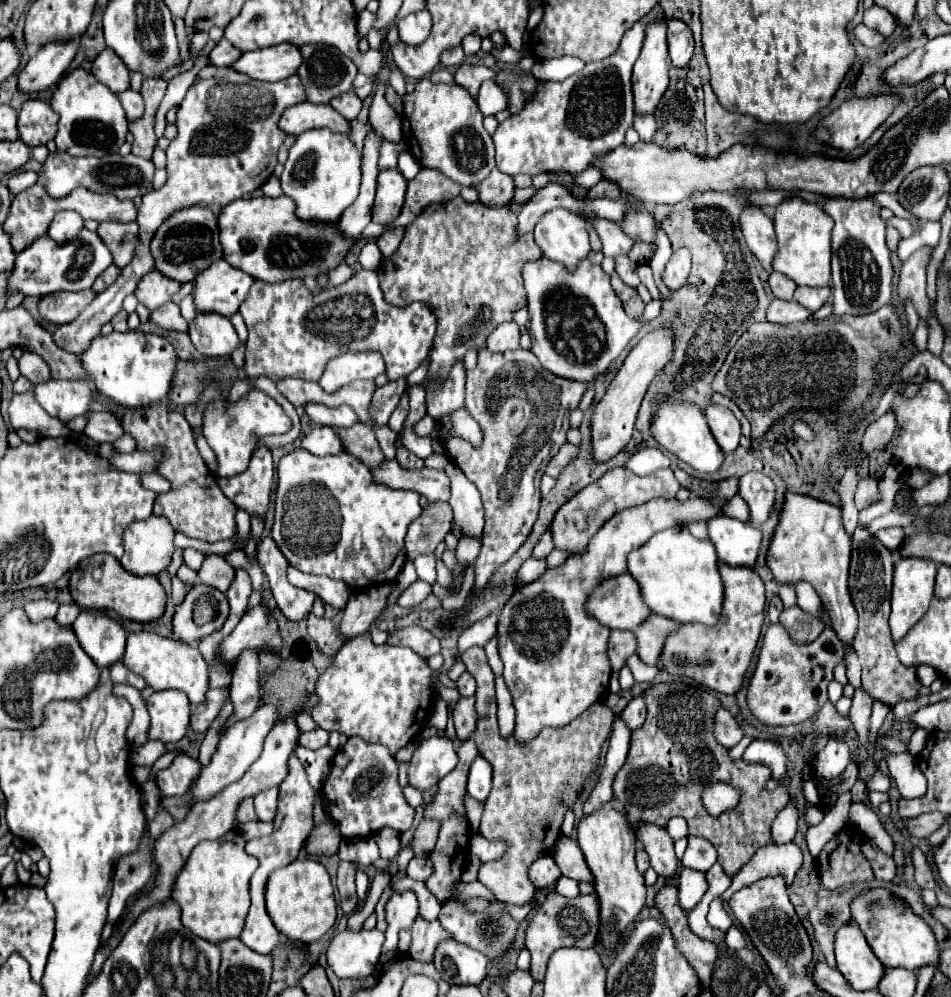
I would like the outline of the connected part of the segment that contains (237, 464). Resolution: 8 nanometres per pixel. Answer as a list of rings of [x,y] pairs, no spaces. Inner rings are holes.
[[[253,389],[239,401],[213,399],[203,411],[203,435],[209,447],[217,455],[217,477],[233,477],[247,469],[259,439],[267,435],[283,435],[291,429],[291,419],[285,415],[281,405],[267,393]]]

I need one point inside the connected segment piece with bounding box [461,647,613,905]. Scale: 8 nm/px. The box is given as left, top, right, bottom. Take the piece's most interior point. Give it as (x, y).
(534, 785)

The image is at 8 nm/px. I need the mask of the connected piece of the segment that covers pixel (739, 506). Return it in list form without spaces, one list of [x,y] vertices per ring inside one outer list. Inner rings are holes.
[[[735,495],[733,499],[729,499],[727,503],[721,505],[721,513],[727,515],[727,517],[735,517],[739,521],[749,521],[749,513],[747,513],[747,503]]]

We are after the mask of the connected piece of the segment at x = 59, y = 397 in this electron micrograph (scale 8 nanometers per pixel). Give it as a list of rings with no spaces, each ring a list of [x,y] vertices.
[[[47,381],[35,385],[37,403],[63,423],[71,421],[77,415],[83,415],[91,405],[91,381]]]

